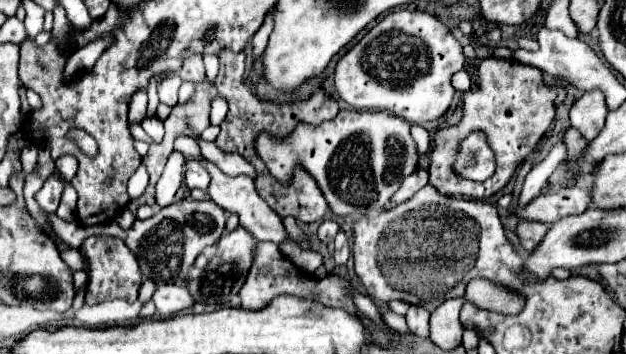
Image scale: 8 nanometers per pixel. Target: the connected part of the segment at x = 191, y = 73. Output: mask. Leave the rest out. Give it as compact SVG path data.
M189 55L177 73L183 81L193 81L193 83L203 81L205 79L205 67L201 61L201 55Z

